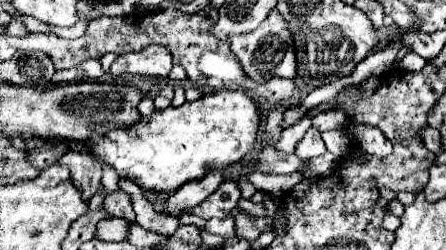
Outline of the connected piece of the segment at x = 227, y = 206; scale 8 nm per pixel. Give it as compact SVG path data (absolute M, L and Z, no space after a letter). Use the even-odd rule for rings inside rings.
M225 181L225 183L221 183L221 187L213 195L209 195L209 199L199 203L197 207L191 207L185 213L197 215L201 219L213 219L213 217L225 219L237 207L239 199L241 199L241 193L239 193L237 183Z

